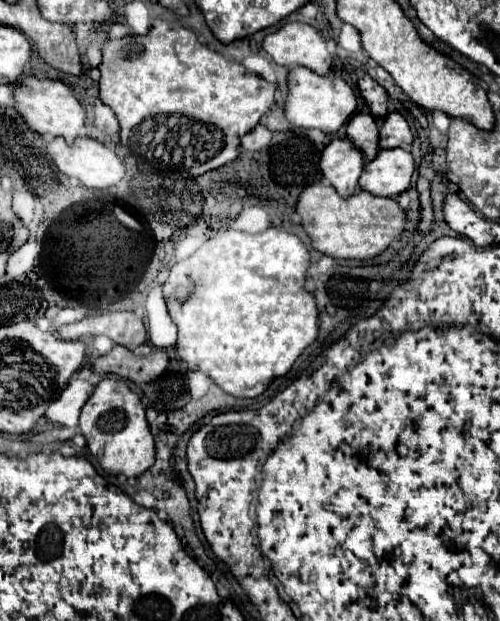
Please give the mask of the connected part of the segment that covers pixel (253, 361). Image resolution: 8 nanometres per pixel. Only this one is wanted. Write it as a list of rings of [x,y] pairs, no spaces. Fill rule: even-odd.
[[[268,228],[260,234],[228,230],[210,238],[206,246],[208,254],[196,256],[196,266],[190,260],[180,260],[172,266],[164,282],[164,300],[178,326],[178,354],[188,362],[190,370],[208,374],[226,394],[256,398],[274,378],[284,376],[304,348],[318,338],[316,298],[312,292],[304,290],[310,252],[296,234],[282,228]]]

